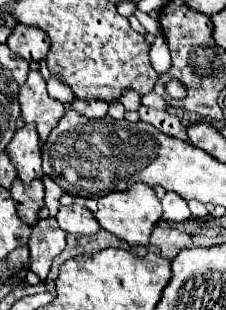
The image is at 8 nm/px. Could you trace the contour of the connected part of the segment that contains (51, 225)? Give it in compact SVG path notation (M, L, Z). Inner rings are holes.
M56 218L40 220L32 228L32 236L28 242L30 248L30 270L44 280L50 272L52 260L64 250L66 246L66 232L58 226Z

